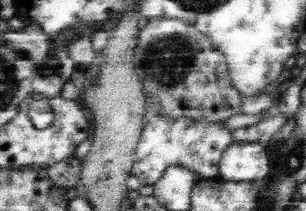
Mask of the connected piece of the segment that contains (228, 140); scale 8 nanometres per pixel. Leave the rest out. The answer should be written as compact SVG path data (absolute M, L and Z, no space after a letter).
M155 92L144 95L142 122L142 132L131 159L132 174L139 178L141 185L159 183L163 173L171 167L188 169L201 180L218 179L222 153L236 142L235 128L227 124L227 118L211 120L209 116L169 116L169 110Z

